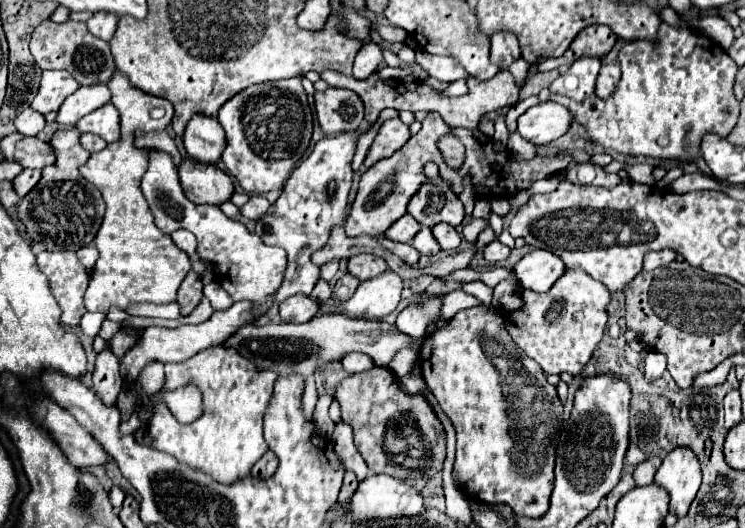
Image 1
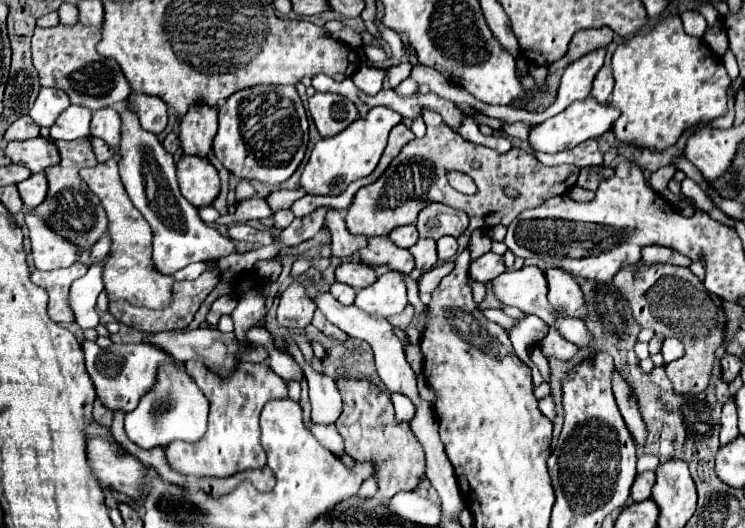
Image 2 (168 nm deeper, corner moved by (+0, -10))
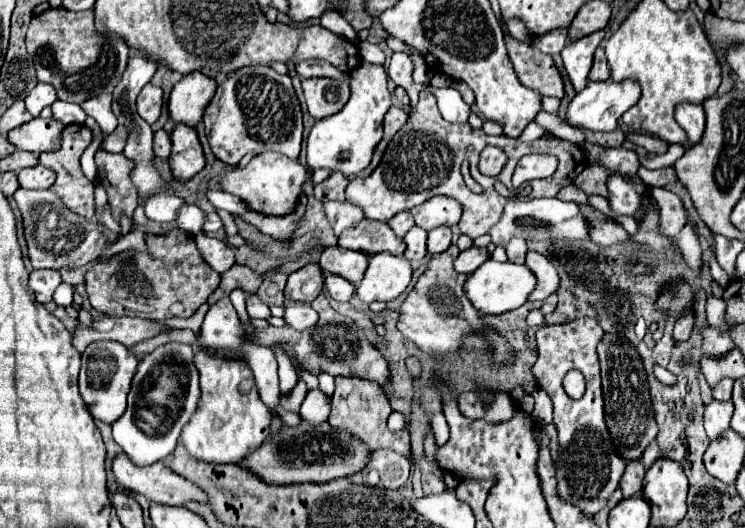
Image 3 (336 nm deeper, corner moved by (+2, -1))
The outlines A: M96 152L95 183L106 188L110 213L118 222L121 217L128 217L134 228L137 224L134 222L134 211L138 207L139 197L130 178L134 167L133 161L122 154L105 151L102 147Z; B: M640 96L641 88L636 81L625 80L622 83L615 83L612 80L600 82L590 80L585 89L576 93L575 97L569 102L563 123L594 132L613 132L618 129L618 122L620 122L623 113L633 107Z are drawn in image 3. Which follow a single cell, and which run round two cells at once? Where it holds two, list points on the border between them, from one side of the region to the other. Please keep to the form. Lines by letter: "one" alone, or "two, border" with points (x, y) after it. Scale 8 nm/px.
A: one
B: one

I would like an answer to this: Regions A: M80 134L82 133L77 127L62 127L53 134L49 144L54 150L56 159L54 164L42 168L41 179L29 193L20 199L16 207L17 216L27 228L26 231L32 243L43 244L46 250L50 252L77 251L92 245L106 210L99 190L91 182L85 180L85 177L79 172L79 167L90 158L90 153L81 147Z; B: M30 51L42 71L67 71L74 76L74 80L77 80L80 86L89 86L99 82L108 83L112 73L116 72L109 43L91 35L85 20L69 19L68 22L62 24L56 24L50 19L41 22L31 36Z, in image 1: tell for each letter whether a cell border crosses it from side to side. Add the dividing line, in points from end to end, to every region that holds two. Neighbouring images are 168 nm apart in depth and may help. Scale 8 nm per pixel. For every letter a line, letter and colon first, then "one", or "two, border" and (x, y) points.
A: one
B: one

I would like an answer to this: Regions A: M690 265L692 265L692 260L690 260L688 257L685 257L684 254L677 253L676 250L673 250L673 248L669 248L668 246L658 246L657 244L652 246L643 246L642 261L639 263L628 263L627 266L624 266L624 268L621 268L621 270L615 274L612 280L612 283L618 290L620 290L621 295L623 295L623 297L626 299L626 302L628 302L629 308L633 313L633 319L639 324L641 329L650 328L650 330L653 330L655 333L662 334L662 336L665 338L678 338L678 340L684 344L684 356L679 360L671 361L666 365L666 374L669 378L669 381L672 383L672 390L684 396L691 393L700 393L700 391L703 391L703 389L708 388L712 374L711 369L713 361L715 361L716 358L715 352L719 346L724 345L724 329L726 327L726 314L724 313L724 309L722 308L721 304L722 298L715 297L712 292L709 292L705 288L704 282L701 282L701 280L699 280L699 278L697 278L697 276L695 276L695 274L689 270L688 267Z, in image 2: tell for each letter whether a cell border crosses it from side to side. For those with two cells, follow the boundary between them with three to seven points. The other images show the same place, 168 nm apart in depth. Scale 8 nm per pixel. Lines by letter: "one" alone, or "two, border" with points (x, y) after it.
A: two, border (642, 261), (669, 262), (687, 267)

